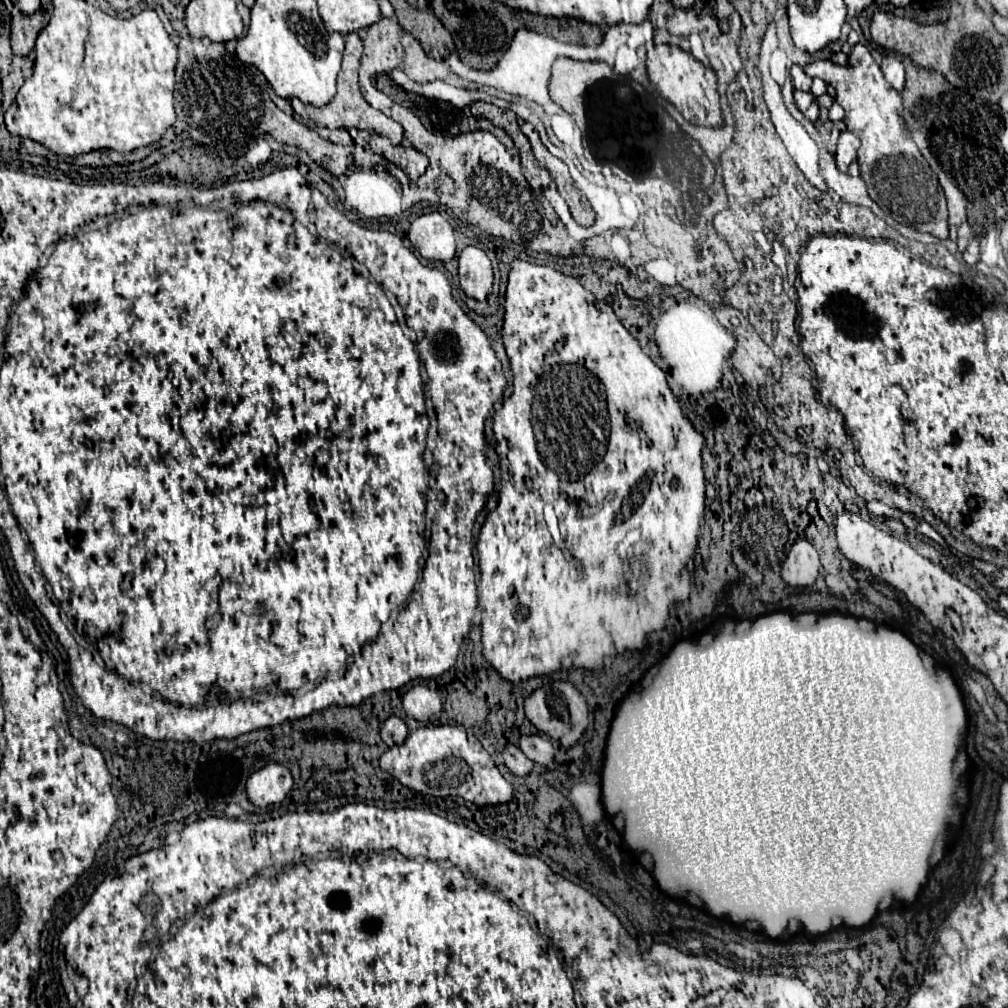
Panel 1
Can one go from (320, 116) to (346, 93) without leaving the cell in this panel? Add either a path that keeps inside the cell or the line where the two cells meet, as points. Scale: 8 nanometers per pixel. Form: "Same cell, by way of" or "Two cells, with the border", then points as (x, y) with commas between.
Same cell, by way of (335, 108)

